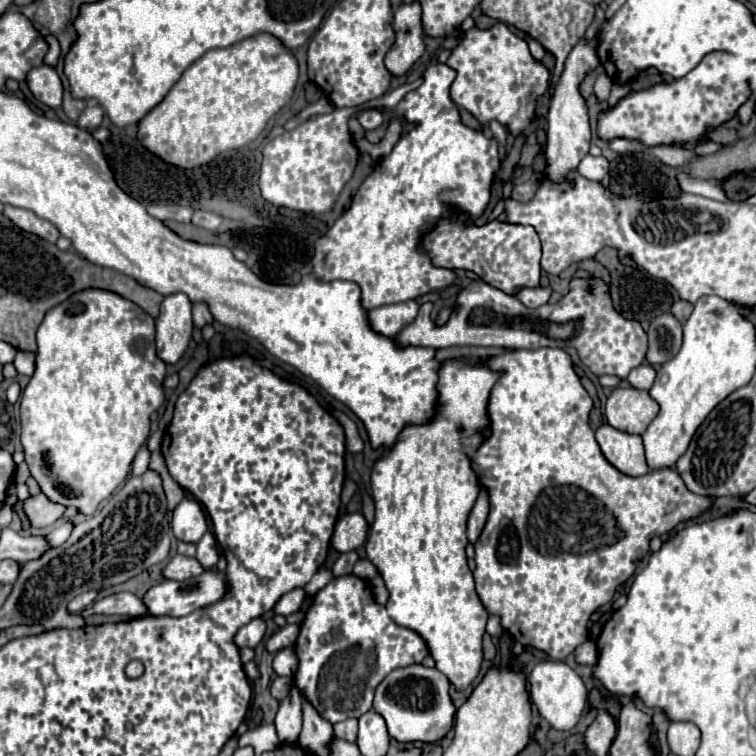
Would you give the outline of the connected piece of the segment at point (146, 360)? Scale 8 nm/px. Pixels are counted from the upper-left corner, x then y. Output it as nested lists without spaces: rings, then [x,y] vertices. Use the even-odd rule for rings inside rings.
[[[84,289],[80,293],[74,293],[72,297],[68,297],[68,301],[62,301],[60,305],[52,307],[44,321],[38,327],[36,333],[38,339],[38,351],[36,351],[36,369],[34,375],[30,379],[30,383],[26,385],[26,389],[22,391],[22,399],[20,399],[20,419],[22,419],[22,447],[24,447],[24,455],[26,455],[26,463],[30,467],[32,477],[38,481],[42,493],[56,503],[62,503],[66,507],[76,507],[78,511],[90,515],[94,513],[94,509],[98,507],[98,503],[106,497],[112,495],[112,491],[124,483],[128,471],[130,471],[130,463],[134,459],[134,455],[138,453],[138,449],[148,441],[150,435],[150,415],[164,403],[164,377],[166,377],[166,365],[158,359],[156,355],[156,347],[154,347],[154,319],[140,309],[136,303],[120,297],[118,293],[106,291],[106,289]]]

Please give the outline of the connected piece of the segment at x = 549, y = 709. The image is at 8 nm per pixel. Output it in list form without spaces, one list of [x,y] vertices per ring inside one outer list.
[[[542,661],[530,671],[530,695],[534,705],[538,707],[540,715],[550,723],[552,729],[558,731],[570,731],[578,723],[584,699],[586,699],[586,687],[576,671],[572,671],[562,661]]]

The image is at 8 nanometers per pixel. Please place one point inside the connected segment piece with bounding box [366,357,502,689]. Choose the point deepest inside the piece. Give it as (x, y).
(424, 486)

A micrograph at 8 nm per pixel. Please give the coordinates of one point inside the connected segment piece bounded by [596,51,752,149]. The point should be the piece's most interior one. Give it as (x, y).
(682, 112)

